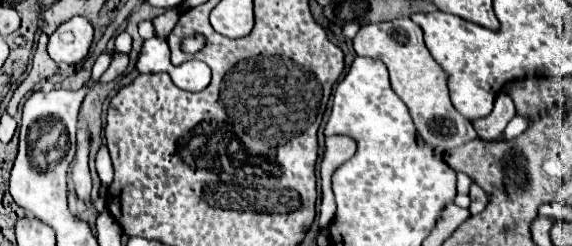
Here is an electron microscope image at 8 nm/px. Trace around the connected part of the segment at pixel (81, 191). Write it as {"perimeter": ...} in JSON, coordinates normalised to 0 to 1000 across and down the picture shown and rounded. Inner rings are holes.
{"perimeter":[[[145,569],[135,585],[135,634],[131,634],[131,675],[124,699],[124,732],[131,748],[135,805],[152,821],[159,805],[159,715],[156,715],[156,675],[152,675],[152,610],[156,569]]]}

